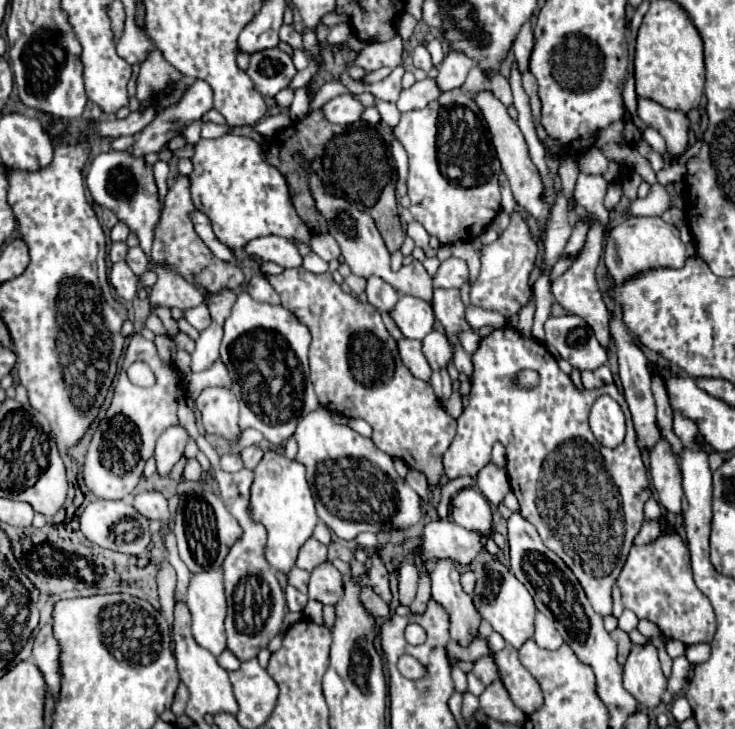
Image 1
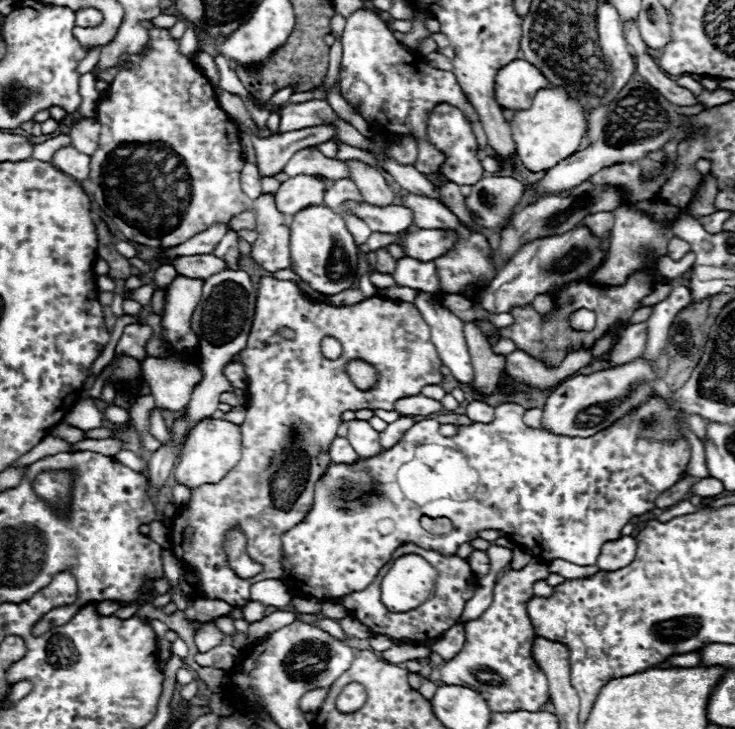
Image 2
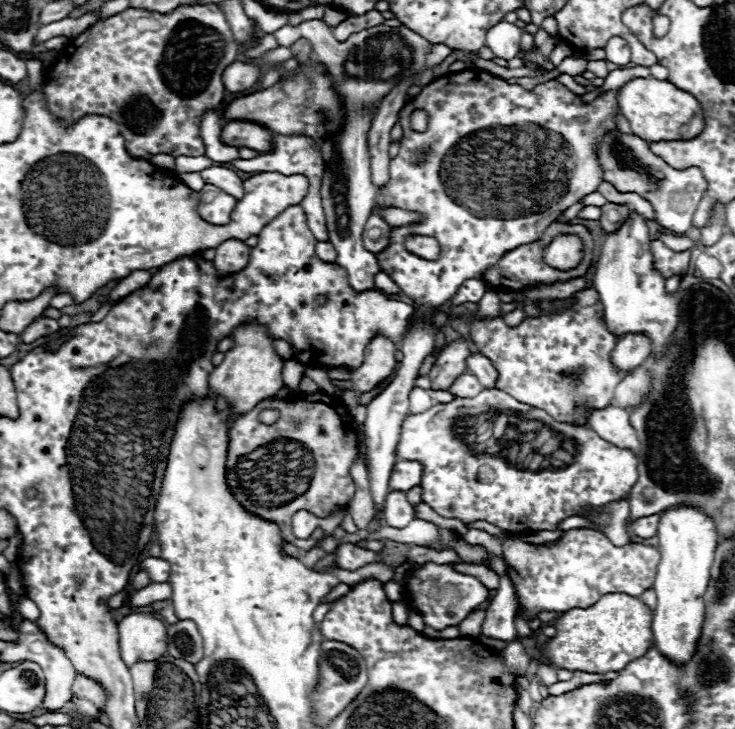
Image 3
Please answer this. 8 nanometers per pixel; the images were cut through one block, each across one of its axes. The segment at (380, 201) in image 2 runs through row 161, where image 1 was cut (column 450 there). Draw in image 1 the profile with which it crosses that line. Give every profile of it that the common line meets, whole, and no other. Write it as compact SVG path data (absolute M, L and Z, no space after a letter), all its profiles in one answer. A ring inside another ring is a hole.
M430 332L424 340L422 340L422 352L428 360L428 364L432 366L432 370L444 368L450 358L452 358L452 348L448 344L448 338L442 332Z

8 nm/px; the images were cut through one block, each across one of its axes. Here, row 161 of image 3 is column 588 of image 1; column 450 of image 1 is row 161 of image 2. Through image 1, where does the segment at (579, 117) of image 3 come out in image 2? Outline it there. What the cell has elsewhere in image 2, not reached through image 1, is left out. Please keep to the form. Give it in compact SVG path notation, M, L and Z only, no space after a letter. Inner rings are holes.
M438 104L432 114L430 114L430 122L428 122L428 140L446 154L446 160L440 166L440 172L446 174L446 178L450 182L456 184L476 184L482 174L484 168L480 166L478 160L478 144L476 144L476 136L472 134L470 122L464 118L464 114L450 104Z

